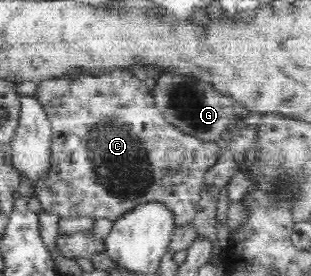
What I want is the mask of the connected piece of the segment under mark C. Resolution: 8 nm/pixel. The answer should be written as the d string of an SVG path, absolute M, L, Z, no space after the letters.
M116 70L110 73L102 75L68 75L66 78L61 79L46 79L41 81L37 85L36 91L34 91L35 99L43 106L47 119L51 124L53 139L51 143L51 155L50 160L50 175L46 175L46 179L40 179L38 181L38 187L36 190L46 191L34 191L35 196L41 203L41 208L46 213L52 213L59 219L74 219L74 217L93 217L94 219L111 219L116 221L118 217L122 217L124 213L132 211L134 207L138 207L139 204L148 203L148 201L157 201L158 203L164 203L166 207L174 214L174 225L180 227L180 225L190 225L194 223L194 217L196 217L196 211L198 211L198 201L201 199L200 193L203 191L203 183L206 173L209 171L216 161L218 161L219 147L216 143L208 143L200 139L196 139L192 135L186 135L185 132L178 131L178 128L174 127L169 121L166 121L166 117L162 116L162 112L158 110L157 105L154 104L154 97L152 91L148 90L148 87L144 82L133 77L129 71Z

